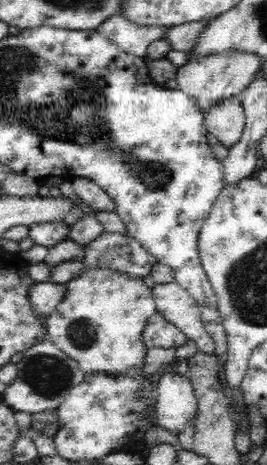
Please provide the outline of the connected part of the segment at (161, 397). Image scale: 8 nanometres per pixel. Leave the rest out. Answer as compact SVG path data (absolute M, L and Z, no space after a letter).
M165 373L158 381L156 393L158 426L178 436L187 425L195 427L199 415L198 399L187 375Z

